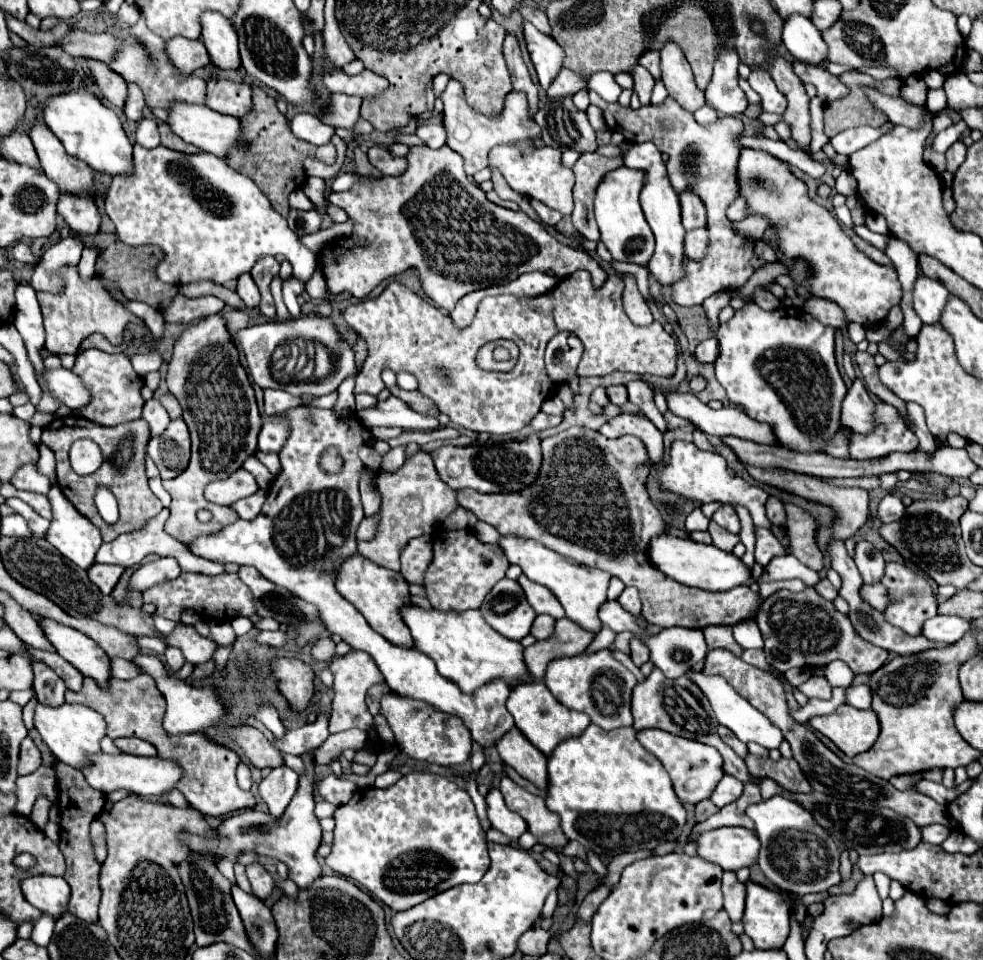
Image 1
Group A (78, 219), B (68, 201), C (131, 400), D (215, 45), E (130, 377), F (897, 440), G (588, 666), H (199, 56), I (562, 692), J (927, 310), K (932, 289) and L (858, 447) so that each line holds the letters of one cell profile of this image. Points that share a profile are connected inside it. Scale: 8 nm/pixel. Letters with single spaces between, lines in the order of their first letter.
A B
C E
D
F L
G I
H
J K

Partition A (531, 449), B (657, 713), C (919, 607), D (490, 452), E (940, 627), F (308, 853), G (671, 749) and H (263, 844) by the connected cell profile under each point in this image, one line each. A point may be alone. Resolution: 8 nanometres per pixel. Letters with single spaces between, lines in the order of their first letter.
A D
B
C
E
F H
G

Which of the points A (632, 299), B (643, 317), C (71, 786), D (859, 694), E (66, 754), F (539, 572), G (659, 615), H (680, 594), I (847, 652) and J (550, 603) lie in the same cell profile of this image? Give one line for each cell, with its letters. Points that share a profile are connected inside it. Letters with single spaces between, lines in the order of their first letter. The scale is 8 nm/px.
A B
C
D
E
F
G H
I
J

